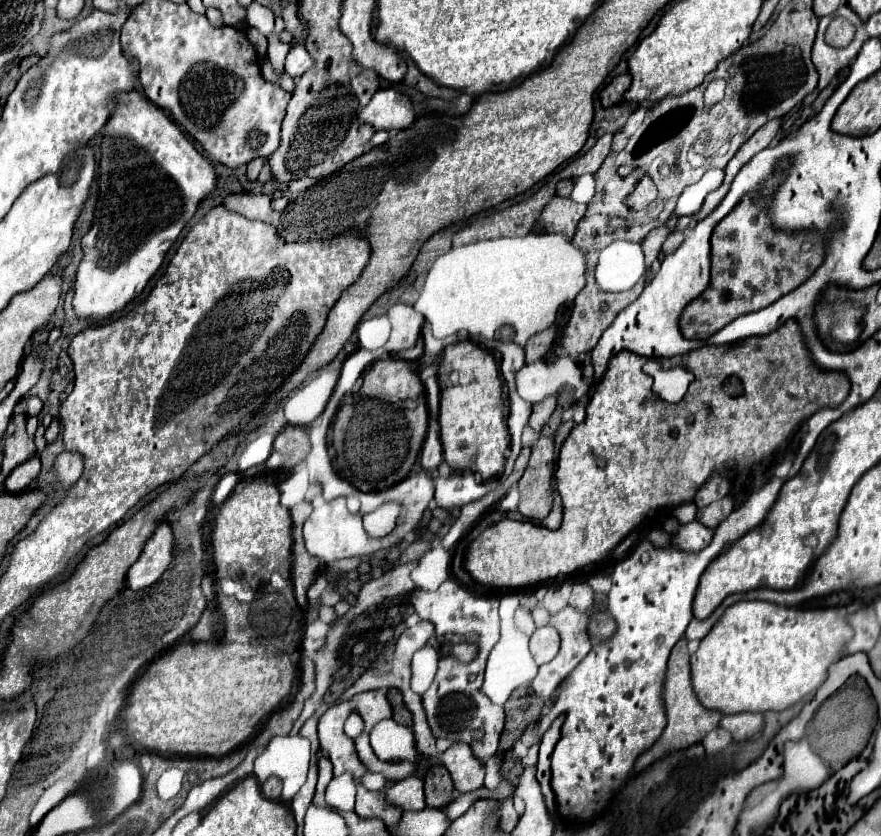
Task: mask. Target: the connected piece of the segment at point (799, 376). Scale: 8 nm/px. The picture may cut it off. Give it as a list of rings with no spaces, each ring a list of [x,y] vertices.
[[[787,320],[783,326],[779,326],[775,332],[767,334],[767,336],[757,336],[757,338],[747,338],[743,344],[735,344],[735,346],[725,346],[723,348],[711,348],[711,350],[691,350],[683,356],[683,368],[687,368],[689,372],[695,374],[695,380],[691,382],[689,386],[689,392],[687,396],[679,402],[679,404],[671,404],[671,402],[665,402],[661,400],[653,390],[651,390],[651,376],[643,374],[641,372],[641,356],[629,352],[629,350],[621,350],[619,354],[615,354],[611,360],[609,360],[609,366],[607,366],[607,372],[603,376],[603,380],[599,382],[589,406],[587,406],[587,416],[581,424],[573,426],[571,434],[567,436],[567,440],[563,442],[561,446],[561,452],[559,452],[559,460],[557,460],[557,472],[555,472],[555,484],[557,484],[557,492],[561,496],[561,504],[563,504],[563,522],[557,530],[547,530],[547,528],[541,528],[541,526],[533,526],[533,524],[527,524],[527,522],[515,522],[515,520],[501,520],[497,522],[495,526],[489,526],[485,528],[471,544],[469,544],[469,550],[467,550],[467,556],[465,556],[465,570],[479,582],[479,584],[487,584],[487,586],[493,586],[493,588],[513,588],[513,590],[519,590],[519,588],[531,588],[531,586],[539,586],[539,584],[545,584],[549,580],[555,580],[557,576],[567,576],[567,574],[573,574],[575,570],[581,570],[585,566],[591,566],[595,562],[601,562],[605,560],[613,550],[615,546],[635,528],[643,522],[643,518],[651,512],[651,510],[657,510],[657,508],[673,508],[677,504],[685,504],[685,502],[693,502],[695,500],[695,494],[697,490],[709,480],[713,478],[715,474],[725,474],[731,466],[731,470],[749,470],[751,466],[763,462],[769,454],[775,452],[775,448],[779,448],[787,438],[789,434],[805,420],[805,418],[811,418],[817,410],[821,408],[835,408],[839,406],[845,396],[849,394],[849,380],[845,374],[841,372],[825,372],[825,370],[819,370],[803,340],[801,340],[801,330],[797,326],[797,322],[793,320]]]

